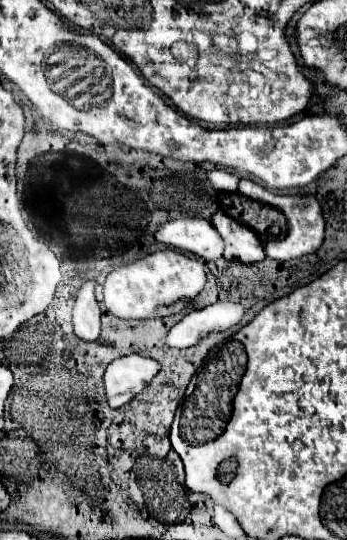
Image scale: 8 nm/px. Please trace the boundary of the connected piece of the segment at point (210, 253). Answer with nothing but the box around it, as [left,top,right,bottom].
[156,216,224,260]

